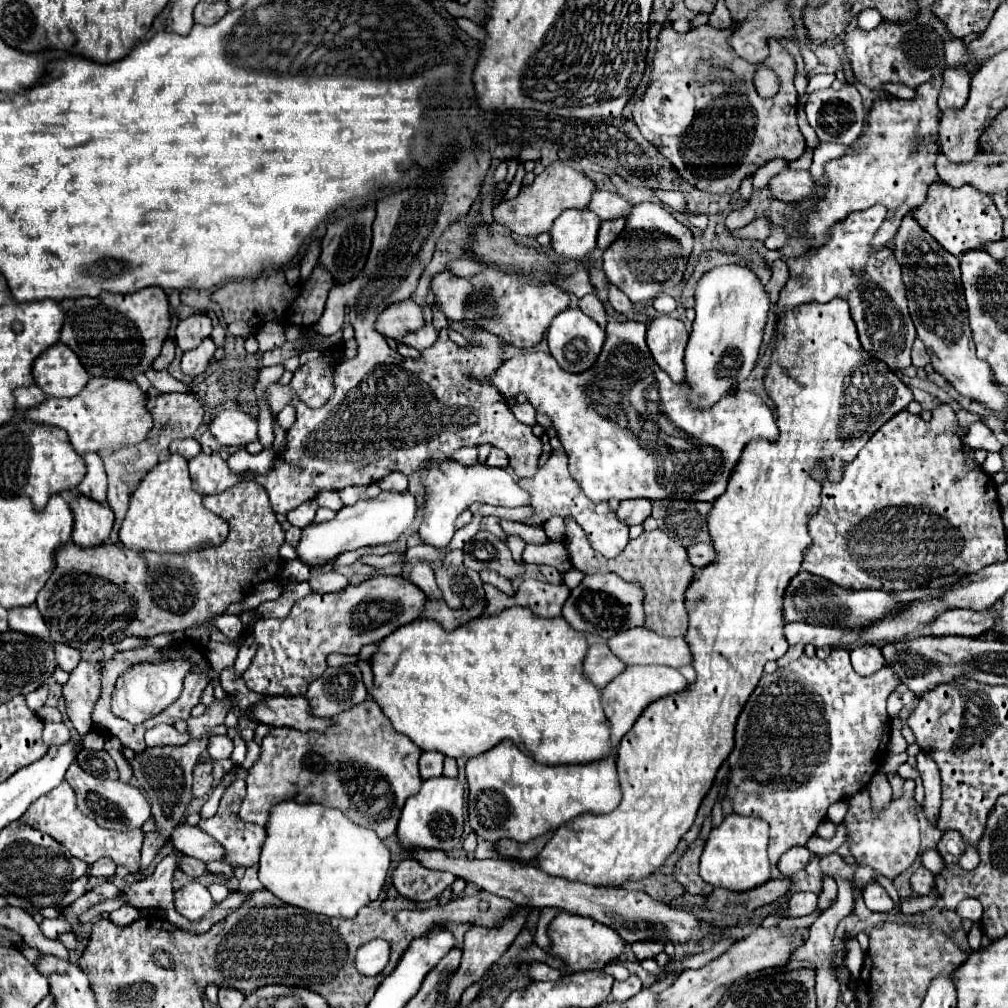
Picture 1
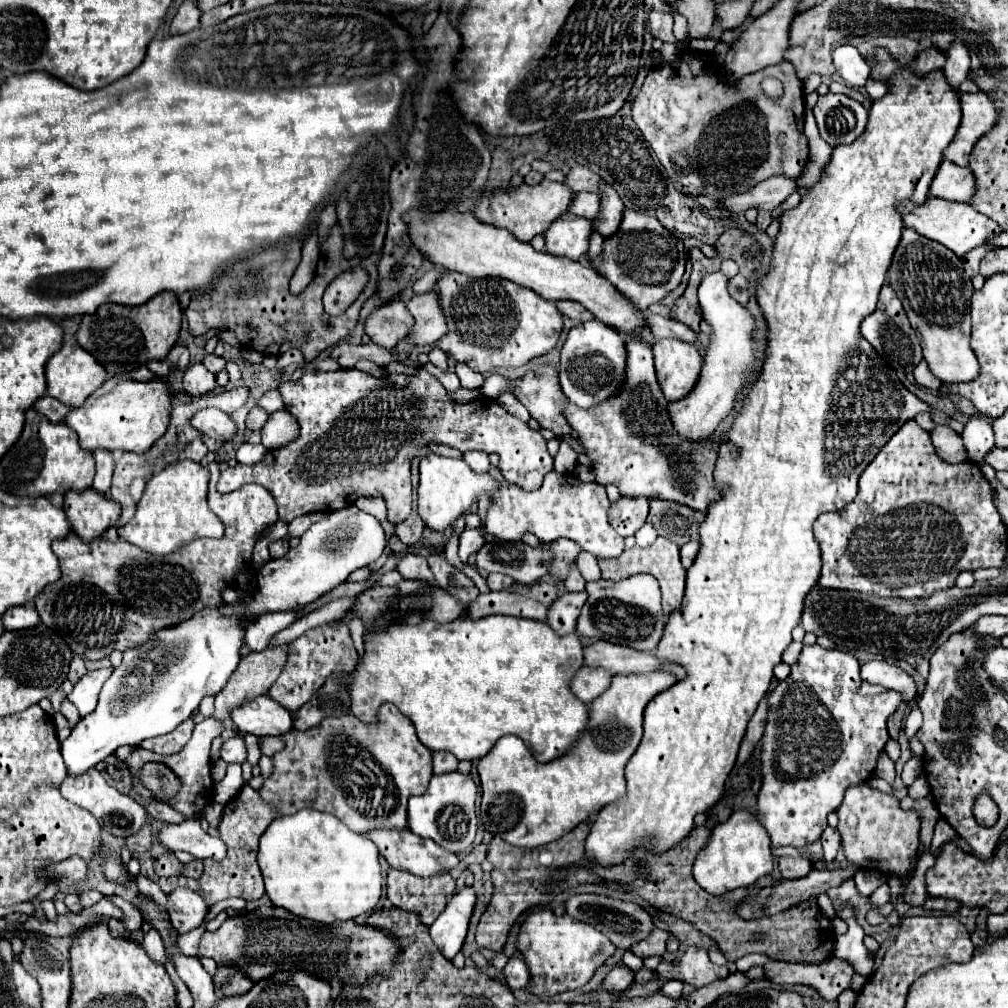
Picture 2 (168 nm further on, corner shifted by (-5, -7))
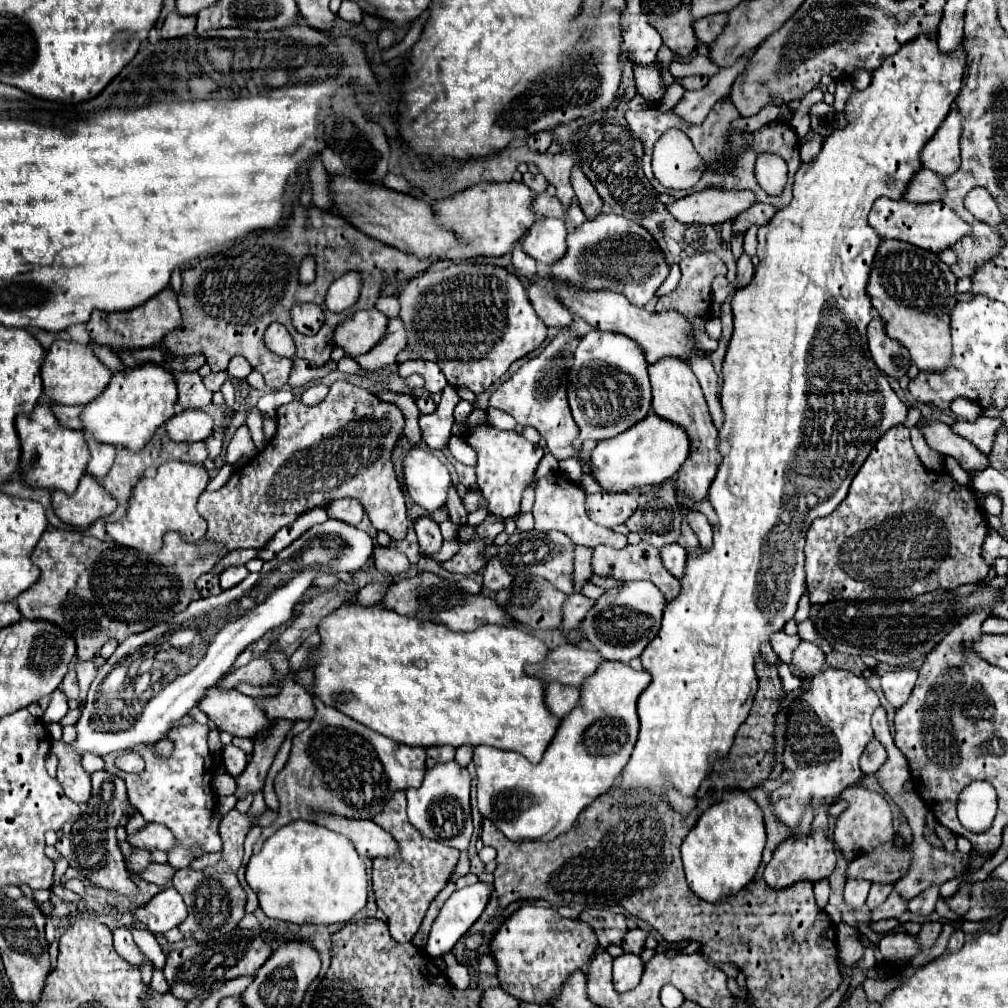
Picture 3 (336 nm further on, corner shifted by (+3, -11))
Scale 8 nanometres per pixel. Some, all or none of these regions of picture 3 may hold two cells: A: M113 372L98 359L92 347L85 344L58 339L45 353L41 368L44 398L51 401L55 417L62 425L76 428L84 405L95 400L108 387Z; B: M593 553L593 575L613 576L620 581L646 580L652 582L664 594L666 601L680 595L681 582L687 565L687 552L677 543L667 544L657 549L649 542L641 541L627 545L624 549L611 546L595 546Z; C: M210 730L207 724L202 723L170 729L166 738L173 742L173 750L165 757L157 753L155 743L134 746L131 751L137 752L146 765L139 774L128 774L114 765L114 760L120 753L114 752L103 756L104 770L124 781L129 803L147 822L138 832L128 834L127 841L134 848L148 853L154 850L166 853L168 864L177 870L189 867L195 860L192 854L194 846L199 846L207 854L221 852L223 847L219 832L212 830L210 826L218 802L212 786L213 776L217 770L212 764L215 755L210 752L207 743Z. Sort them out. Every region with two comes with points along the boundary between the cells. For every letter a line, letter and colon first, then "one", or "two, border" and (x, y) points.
A: two, border (52, 404), (56, 402), (81, 404), (83, 406)
B: two, border (658, 549), (657, 552), (661, 563), (679, 579)
C: two, border (147, 823), (160, 823), (169, 829), (174, 839), (174, 845), (166, 853)

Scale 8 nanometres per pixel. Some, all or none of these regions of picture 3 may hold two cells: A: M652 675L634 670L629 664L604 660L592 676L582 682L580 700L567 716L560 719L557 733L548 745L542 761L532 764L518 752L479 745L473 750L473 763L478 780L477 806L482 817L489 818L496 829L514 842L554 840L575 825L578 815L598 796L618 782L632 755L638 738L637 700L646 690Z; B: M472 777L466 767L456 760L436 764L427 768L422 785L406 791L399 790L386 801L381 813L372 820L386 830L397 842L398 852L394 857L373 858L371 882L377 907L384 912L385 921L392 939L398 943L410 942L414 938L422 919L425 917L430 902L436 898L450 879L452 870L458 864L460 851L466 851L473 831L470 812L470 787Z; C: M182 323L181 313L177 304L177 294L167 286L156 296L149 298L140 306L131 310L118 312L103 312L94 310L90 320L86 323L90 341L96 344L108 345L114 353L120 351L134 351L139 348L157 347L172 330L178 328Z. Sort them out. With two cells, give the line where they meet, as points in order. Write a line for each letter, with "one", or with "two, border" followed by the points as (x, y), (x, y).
A: one
B: two, border (406, 791), (407, 819), (428, 837), (441, 841), (459, 851)
C: one

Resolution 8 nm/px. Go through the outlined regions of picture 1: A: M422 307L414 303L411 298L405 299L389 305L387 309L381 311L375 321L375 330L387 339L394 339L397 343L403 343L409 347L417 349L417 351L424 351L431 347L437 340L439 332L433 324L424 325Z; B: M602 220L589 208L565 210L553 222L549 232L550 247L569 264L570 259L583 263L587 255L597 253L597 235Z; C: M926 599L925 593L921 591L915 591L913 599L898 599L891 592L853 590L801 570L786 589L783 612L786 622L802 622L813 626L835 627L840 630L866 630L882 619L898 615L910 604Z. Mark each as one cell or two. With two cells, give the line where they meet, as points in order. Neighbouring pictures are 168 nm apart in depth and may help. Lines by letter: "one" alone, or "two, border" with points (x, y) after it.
A: two, border (424, 325), (403, 334), (396, 340)
B: one
C: one

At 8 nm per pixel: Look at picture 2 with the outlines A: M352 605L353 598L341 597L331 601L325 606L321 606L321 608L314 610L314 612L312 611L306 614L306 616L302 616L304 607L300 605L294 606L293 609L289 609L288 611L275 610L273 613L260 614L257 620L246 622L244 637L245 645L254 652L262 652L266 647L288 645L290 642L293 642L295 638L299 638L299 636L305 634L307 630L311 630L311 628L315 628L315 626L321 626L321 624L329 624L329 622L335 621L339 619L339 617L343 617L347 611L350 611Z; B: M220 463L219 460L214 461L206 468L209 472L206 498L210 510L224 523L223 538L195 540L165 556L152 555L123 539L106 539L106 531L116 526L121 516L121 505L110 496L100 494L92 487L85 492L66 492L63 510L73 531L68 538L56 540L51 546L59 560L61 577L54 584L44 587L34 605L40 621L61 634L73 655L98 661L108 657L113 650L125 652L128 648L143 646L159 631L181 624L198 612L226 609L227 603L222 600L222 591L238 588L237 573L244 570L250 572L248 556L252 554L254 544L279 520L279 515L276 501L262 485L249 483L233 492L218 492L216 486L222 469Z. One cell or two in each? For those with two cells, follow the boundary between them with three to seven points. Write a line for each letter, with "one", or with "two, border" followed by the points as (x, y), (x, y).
A: two, border (301, 616), (280, 629), (268, 641), (268, 646)
B: two, border (72, 531), (85, 542), (104, 537)

